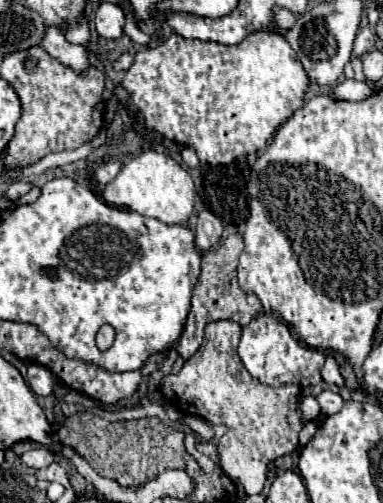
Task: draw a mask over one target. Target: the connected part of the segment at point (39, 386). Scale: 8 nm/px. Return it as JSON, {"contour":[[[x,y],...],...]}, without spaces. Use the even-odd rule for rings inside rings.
{"contour":[[[32,364],[28,368],[28,384],[38,396],[50,396],[52,386],[54,386],[54,378],[48,368],[44,368],[40,364]]]}

